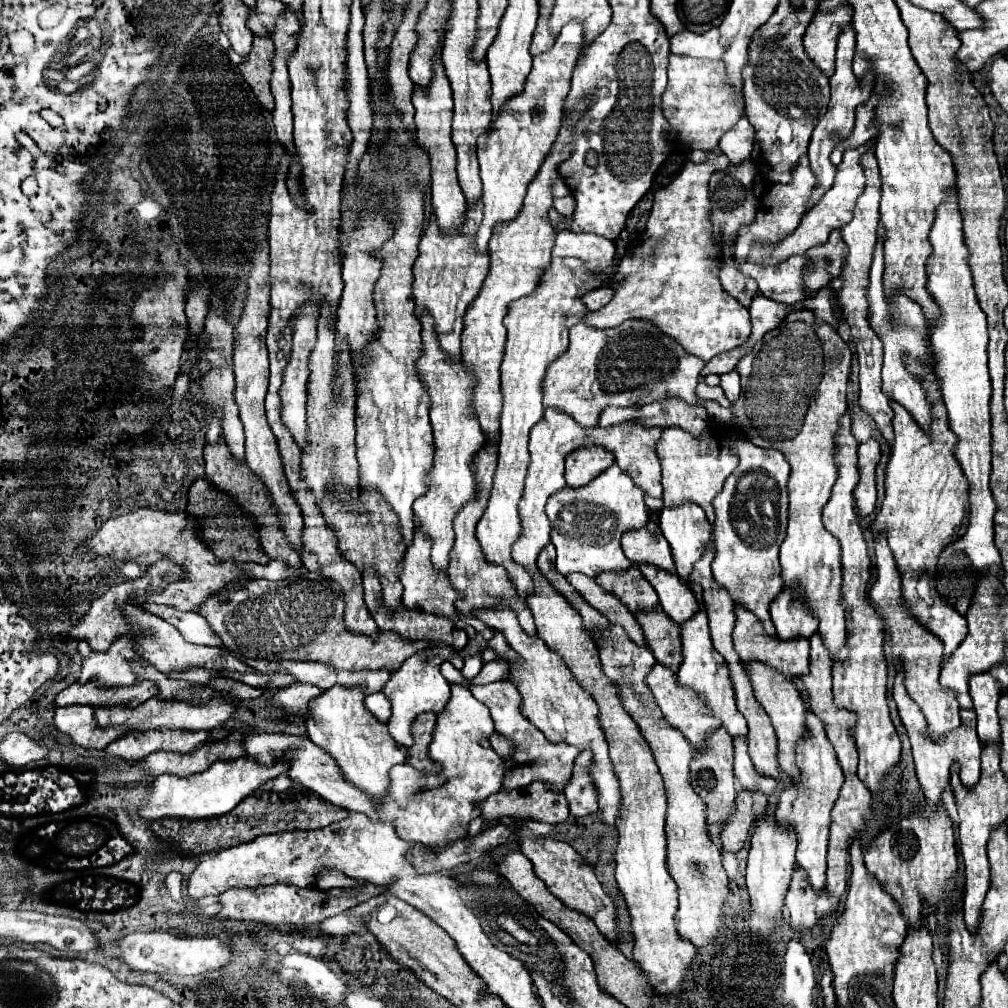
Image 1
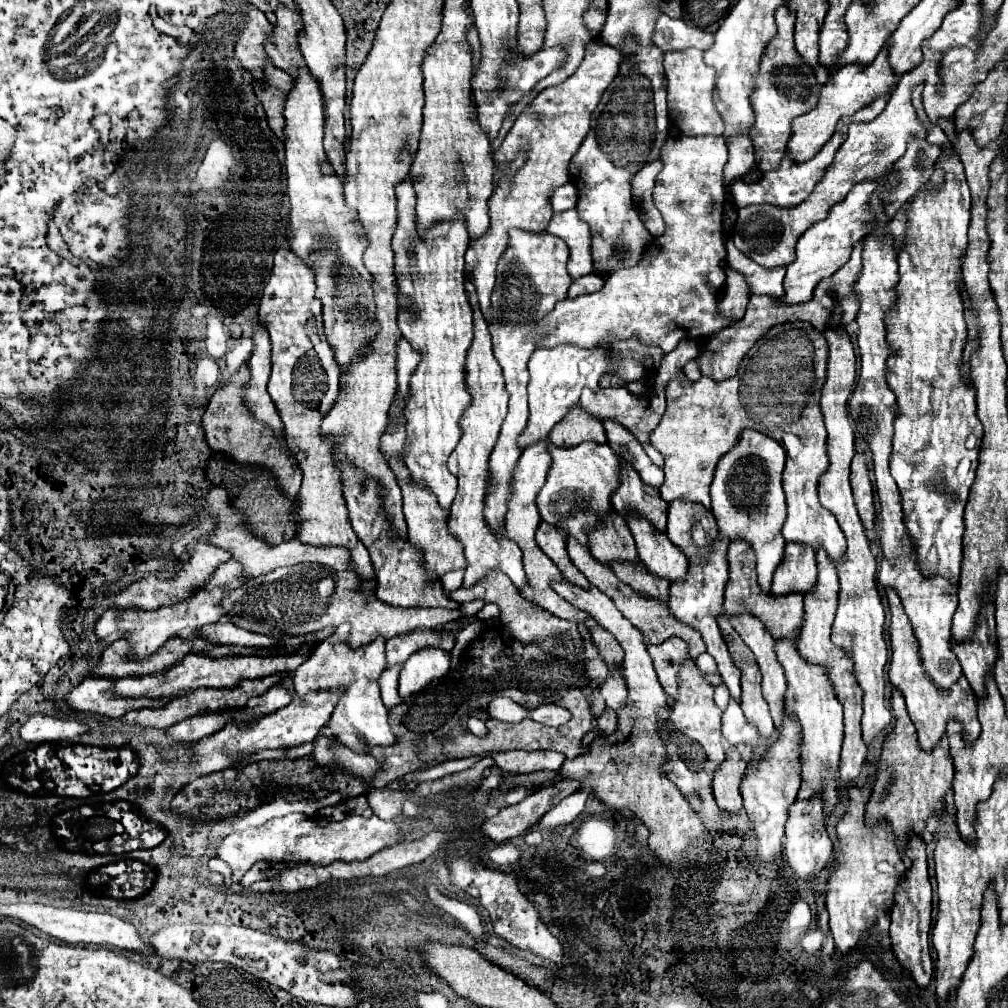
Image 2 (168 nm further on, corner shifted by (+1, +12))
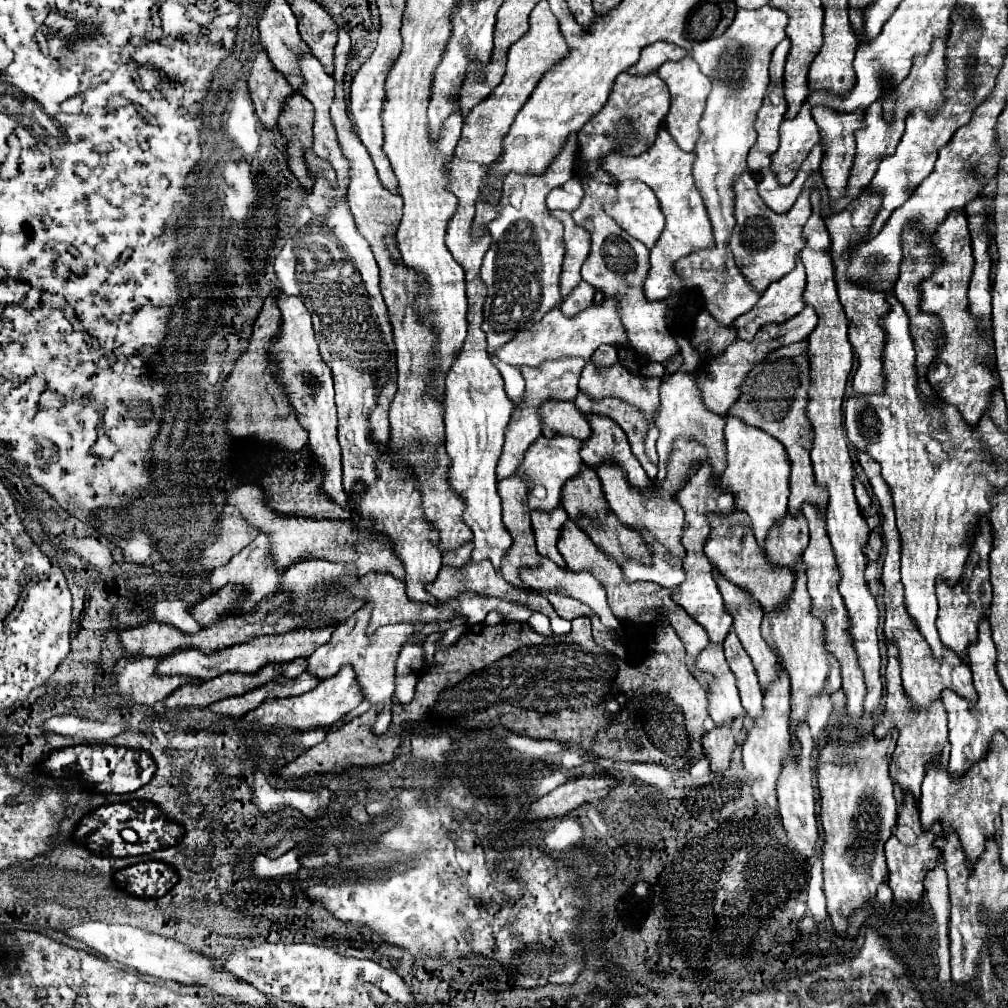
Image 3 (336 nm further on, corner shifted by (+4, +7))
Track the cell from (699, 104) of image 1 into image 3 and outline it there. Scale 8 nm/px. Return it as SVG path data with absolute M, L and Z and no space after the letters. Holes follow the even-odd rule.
M684 57L680 61L666 61L658 67L658 75L670 89L670 111L665 117L666 129L684 151L694 151L700 137L698 121L704 111L704 101L710 93L710 77L698 69L698 63L692 57Z

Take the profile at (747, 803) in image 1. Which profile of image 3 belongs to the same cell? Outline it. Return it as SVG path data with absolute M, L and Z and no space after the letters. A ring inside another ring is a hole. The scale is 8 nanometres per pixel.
M736 719L722 727L714 727L704 735L702 745L704 745L704 753L710 757L712 773L724 773L730 767L730 759L736 749L736 737L740 733L740 727L742 727L742 719Z

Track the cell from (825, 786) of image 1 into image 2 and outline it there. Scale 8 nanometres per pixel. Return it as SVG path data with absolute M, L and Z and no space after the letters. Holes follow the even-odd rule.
M781 638L775 642L775 652L785 668L787 676L787 694L785 694L785 708L789 714L799 718L801 724L801 788L799 800L809 800L815 794L823 798L825 810L831 812L837 804L837 790L835 790L835 774L839 766L841 754L841 740L843 740L843 710L833 692L833 684L825 672L825 666L809 664L801 658L795 640Z

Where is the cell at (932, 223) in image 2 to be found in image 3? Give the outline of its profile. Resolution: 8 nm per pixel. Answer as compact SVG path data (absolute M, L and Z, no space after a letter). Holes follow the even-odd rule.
M954 209L946 215L942 223L938 223L932 239L932 247L936 249L934 271L928 279L920 283L920 309L922 313L936 315L942 321L944 345L938 349L936 359L930 363L926 379L936 393L938 401L954 405L962 419L976 427L986 405L990 403L990 391L994 387L994 377L990 369L986 369L986 359L994 357L992 343L984 341L984 335L978 333L974 321L968 315L968 283L974 267L974 257L970 249L970 231L966 213L962 209Z

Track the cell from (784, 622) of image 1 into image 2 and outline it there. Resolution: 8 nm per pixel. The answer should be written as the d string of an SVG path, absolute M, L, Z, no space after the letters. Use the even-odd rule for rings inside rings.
M787 542L785 554L773 572L773 586L771 594L781 596L789 592L805 594L817 582L817 562L815 552L807 544Z

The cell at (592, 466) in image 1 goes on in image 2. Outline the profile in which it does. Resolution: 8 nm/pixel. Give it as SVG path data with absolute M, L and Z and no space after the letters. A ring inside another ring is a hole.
M575 404L573 408L569 408L567 416L553 426L553 430L549 432L549 440L557 446L571 448L581 444L583 440L605 444L607 436L601 420L597 420L595 416L585 412L579 404Z

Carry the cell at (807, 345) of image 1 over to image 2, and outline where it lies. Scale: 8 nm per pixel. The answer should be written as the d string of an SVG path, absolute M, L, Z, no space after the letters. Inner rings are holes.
M793 322L793 324L779 324L773 330L769 330L747 352L735 378L729 378L725 382L713 382L713 379L707 376L701 376L697 382L689 382L687 378L671 380L667 384L667 410L663 414L661 424L651 434L651 444L657 450L661 450L665 458L665 466L663 466L665 482L661 486L661 498L667 502L683 498L689 502L699 502L705 508L711 508L709 486L713 482L713 474L719 458L737 444L743 428L753 428L757 432L775 438L787 452L787 464L783 470L783 490L787 496L787 510L789 510L783 526L785 540L803 542L813 548L823 546L829 558L837 562L845 554L845 536L835 516L829 510L825 510L817 498L819 476L829 466L827 432L819 408L819 392L825 382L825 374L827 374L827 342L823 332L815 330L811 324Z

